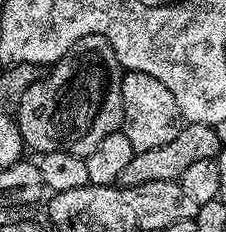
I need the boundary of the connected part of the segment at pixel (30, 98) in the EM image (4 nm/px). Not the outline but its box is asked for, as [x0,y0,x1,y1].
[18,35,125,157]

